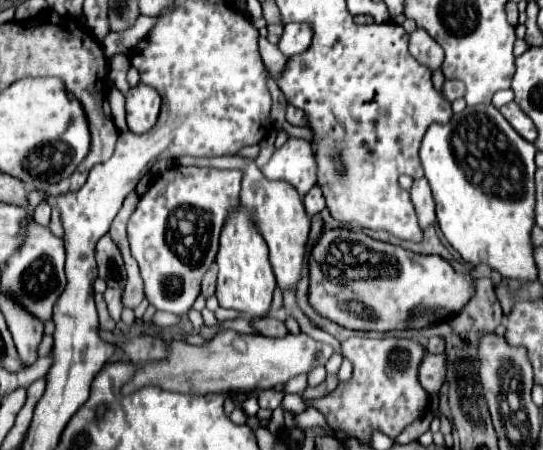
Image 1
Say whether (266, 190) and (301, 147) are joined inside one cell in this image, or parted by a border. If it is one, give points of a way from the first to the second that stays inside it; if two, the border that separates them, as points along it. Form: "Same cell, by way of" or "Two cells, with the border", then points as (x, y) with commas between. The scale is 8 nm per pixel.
Two cells, with the border (261, 168), (266, 179), (270, 181), (286, 181), (303, 198)

